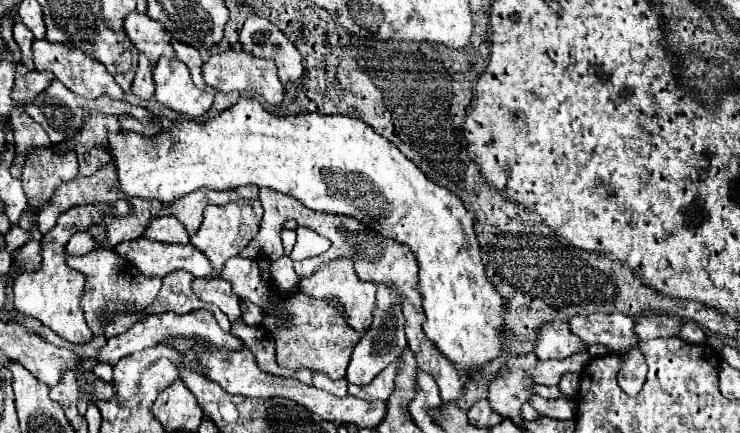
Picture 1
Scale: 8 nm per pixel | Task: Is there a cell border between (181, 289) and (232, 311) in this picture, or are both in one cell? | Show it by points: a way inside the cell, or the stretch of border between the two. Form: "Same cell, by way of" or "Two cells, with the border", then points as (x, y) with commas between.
Two cells, with the border (194, 278), (192, 286), (196, 296), (205, 303), (212, 303), (219, 307), (227, 315), (229, 321), (232, 322)

